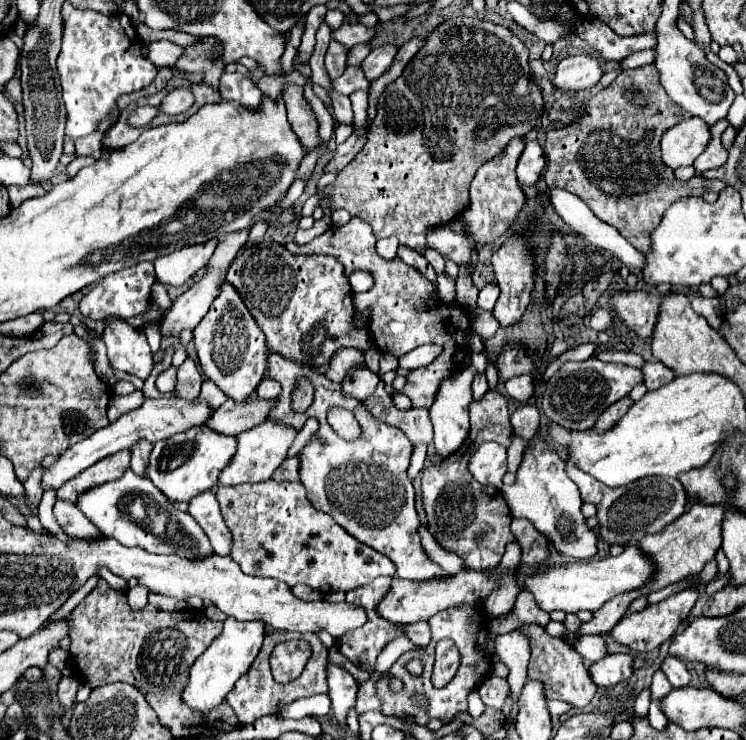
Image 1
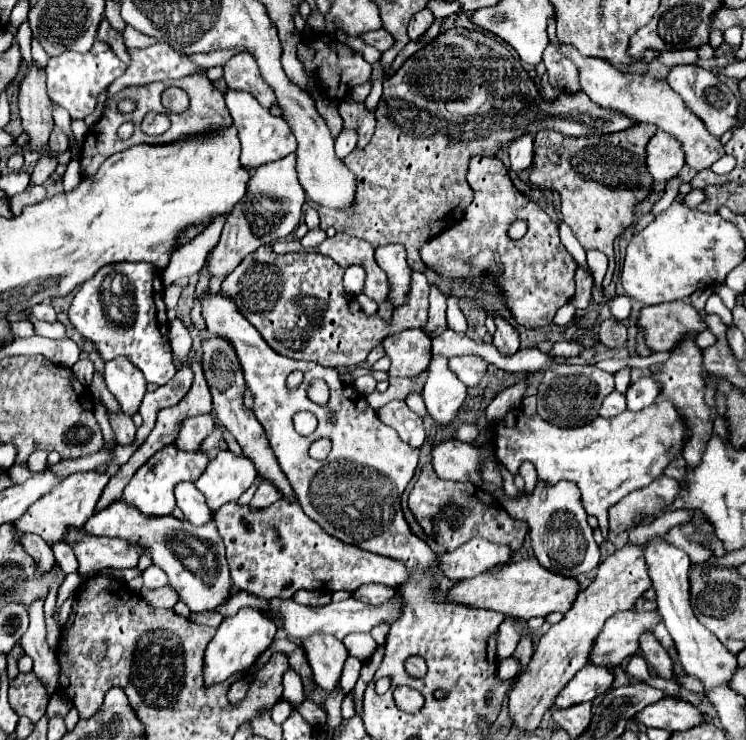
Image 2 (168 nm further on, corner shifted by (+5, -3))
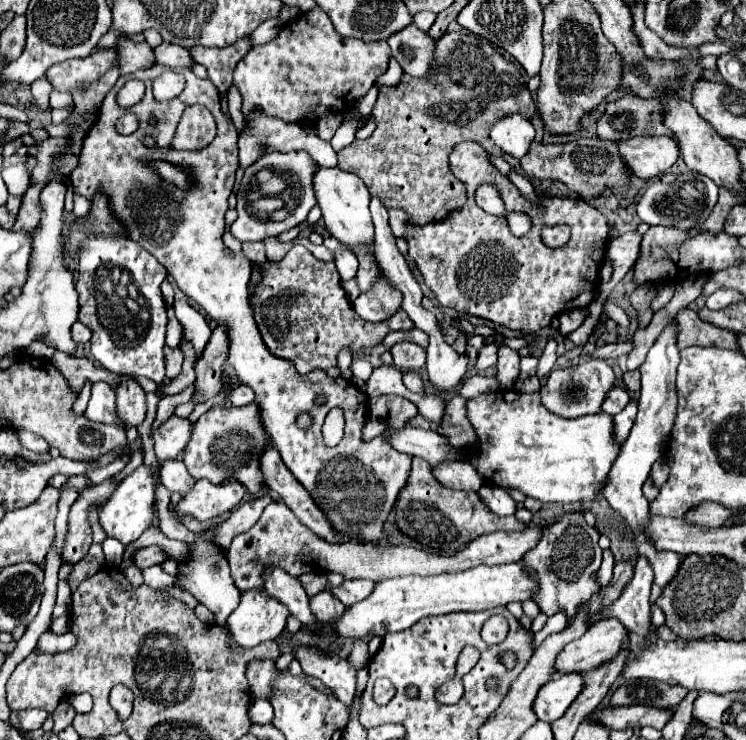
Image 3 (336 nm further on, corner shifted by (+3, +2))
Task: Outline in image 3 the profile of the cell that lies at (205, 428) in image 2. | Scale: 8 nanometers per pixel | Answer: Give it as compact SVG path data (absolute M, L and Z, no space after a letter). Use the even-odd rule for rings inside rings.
M172 415L168 421L164 421L156 431L154 431L154 453L160 461L166 459L176 459L184 445L188 443L188 437L192 433L192 423L188 419Z

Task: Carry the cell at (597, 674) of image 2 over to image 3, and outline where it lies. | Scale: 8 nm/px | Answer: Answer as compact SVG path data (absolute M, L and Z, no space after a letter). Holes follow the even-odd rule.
M566 673L552 677L548 683L544 683L536 695L534 701L534 713L540 721L556 721L562 717L562 713L568 709L568 705L576 699L576 693L580 693L582 675L578 673Z

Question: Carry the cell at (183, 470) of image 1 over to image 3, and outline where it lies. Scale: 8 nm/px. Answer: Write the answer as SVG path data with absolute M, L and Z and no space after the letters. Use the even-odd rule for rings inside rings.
M140 465L132 475L128 475L110 495L106 505L100 505L100 527L106 533L106 537L114 537L124 545L130 545L136 541L152 521L152 505L154 505L154 491L156 491L156 479L152 479L152 471L146 465Z

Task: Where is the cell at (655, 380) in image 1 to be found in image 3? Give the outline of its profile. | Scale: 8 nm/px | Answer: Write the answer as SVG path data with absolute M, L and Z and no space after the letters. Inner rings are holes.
M630 401L630 405L626 405L624 411L620 411L618 415L612 417L612 421L614 421L614 437L616 437L618 445L622 445L628 439L634 417L636 417L636 401Z

